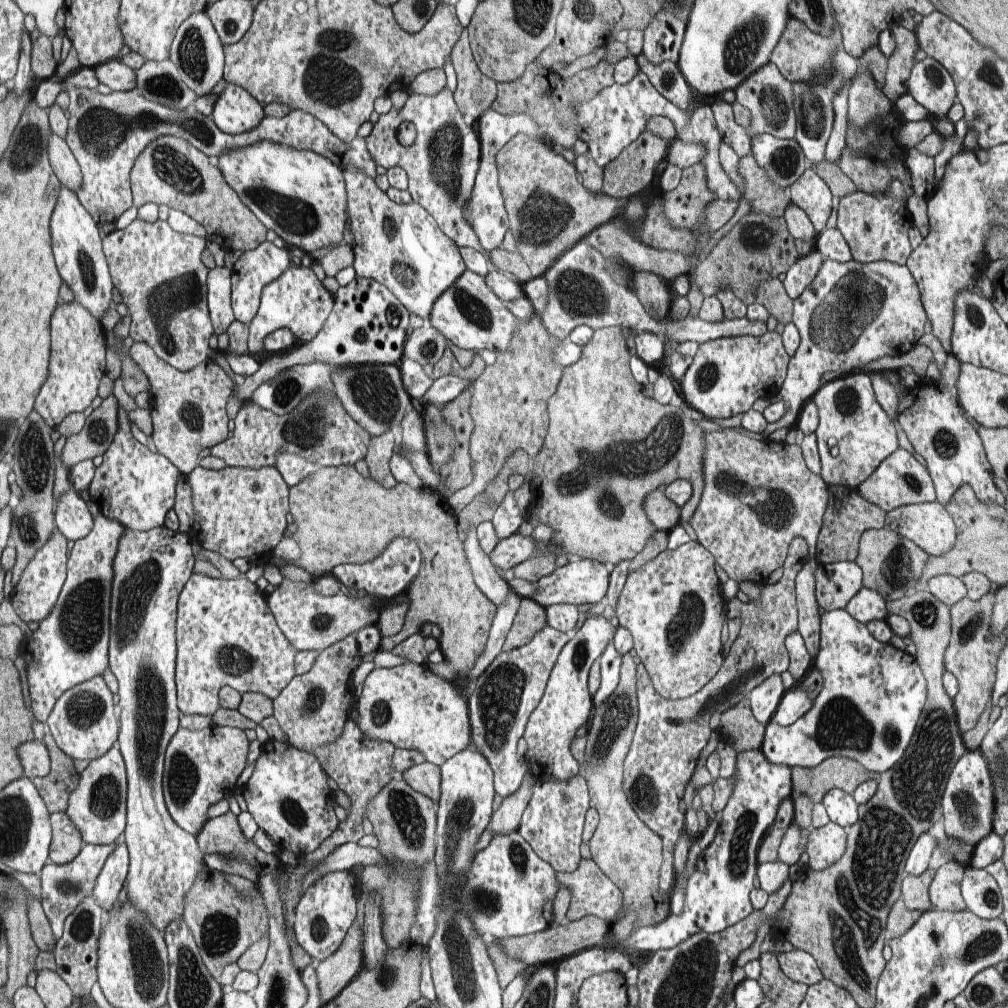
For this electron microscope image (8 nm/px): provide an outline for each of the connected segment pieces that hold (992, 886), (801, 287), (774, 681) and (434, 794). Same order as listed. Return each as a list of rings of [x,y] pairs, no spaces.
[[[966,866],[960,888],[968,911],[984,920],[1000,918],[1003,898],[998,882],[986,869]]]
[[[814,249],[808,256],[799,257],[796,264],[785,272],[783,285],[792,300],[797,299],[806,290],[806,286],[814,282],[824,259],[825,257]]]
[[[778,674],[769,676],[752,690],[748,699],[758,722],[766,725],[771,721],[786,691],[782,684],[782,678]]]
[[[428,761],[411,766],[402,772],[402,779],[414,790],[422,793],[434,802],[439,802],[441,786],[441,767]]]

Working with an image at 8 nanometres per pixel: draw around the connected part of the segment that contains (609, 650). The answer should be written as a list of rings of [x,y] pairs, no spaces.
[[[610,640],[610,644],[600,656],[601,666],[601,683],[597,693],[594,694],[594,706],[600,706],[602,702],[608,700],[608,696],[618,686],[619,672],[621,669],[623,656],[620,656],[614,648],[614,641]]]

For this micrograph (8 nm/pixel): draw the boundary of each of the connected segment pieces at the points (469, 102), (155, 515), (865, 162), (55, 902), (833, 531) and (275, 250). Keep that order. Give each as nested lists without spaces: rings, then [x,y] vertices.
[[[464,30],[460,40],[454,45],[452,64],[457,74],[454,97],[462,116],[472,116],[478,120],[490,109],[497,96],[497,82],[480,72],[469,42],[468,30]]]
[[[118,408],[118,432],[109,449],[102,455],[103,463],[96,467],[89,486],[91,501],[106,518],[120,522],[126,529],[151,531],[164,527],[168,510],[177,502],[178,476],[181,472],[165,455],[152,452],[133,436],[129,412]]]
[[[844,148],[838,166],[844,174],[854,183],[858,191],[868,192],[878,197],[882,192],[886,192],[890,188],[890,184],[894,178],[898,178],[904,184],[904,192],[906,196],[913,193],[911,186],[911,176],[904,166],[904,163],[880,162],[878,159],[858,157],[850,154],[850,149]]]
[[[116,843],[102,846],[84,844],[82,850],[70,862],[62,865],[50,863],[42,867],[41,892],[39,893],[45,914],[49,918],[50,926],[53,927],[54,940],[57,941],[62,936],[66,918],[76,910],[80,901],[87,896],[93,896],[98,874],[114,848]]]
[[[828,486],[828,490],[830,490],[830,502],[828,502],[828,508],[826,508],[824,513],[815,557],[822,564],[855,561],[862,533],[865,533],[868,529],[878,530],[884,527],[887,512],[879,506],[868,502],[868,500],[864,500],[857,488]]]
[[[263,242],[256,249],[246,251],[241,258],[234,264],[232,276],[232,305],[236,320],[249,324],[255,318],[261,303],[261,292],[264,286],[276,280],[282,272],[288,270],[290,264],[293,264],[293,255],[298,251],[287,246],[283,248],[276,247],[271,242]]]

